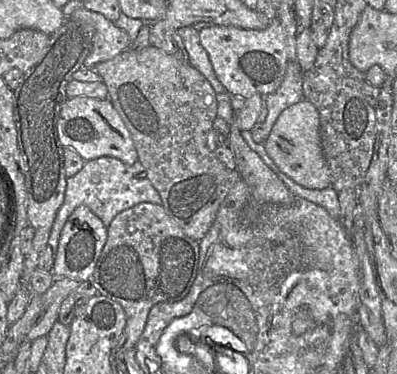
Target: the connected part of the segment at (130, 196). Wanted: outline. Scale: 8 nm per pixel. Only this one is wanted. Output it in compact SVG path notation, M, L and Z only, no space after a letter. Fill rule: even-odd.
M102 156L86 161L80 171L74 176L67 178L64 201L56 214L48 238L48 245L53 250L54 258L62 229L76 207L80 205L87 206L108 228L118 213L142 202L162 204L162 199L147 177L147 172L139 160L132 165L128 165L118 158L110 156ZM93 174L99 176L98 182L91 181Z

